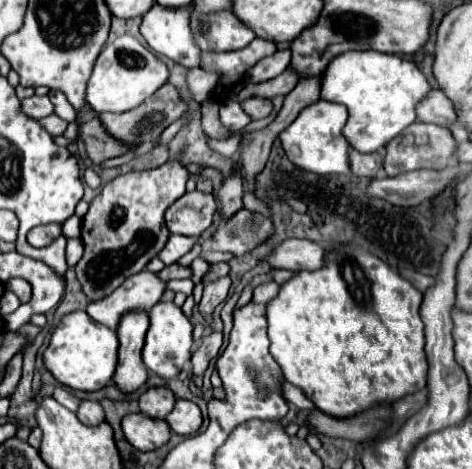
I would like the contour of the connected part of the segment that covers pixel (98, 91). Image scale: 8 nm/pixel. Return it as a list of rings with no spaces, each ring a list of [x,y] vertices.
[[[123,35],[113,43],[107,43],[97,57],[93,75],[87,83],[87,103],[95,113],[125,113],[135,109],[153,95],[153,91],[161,89],[169,79],[169,69],[163,61],[159,61],[149,49],[145,49],[135,37]]]

